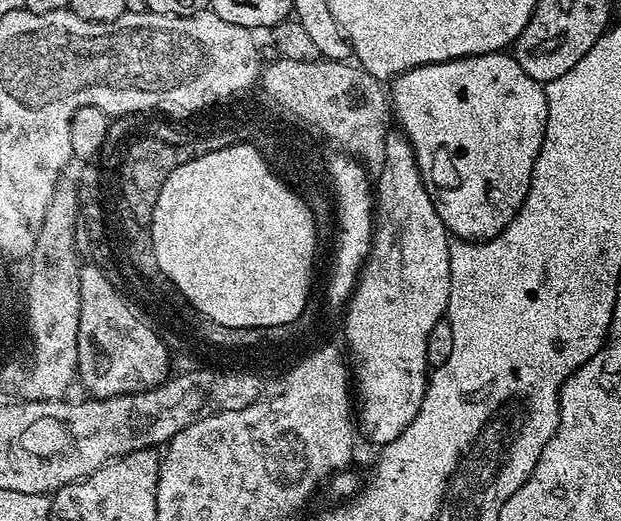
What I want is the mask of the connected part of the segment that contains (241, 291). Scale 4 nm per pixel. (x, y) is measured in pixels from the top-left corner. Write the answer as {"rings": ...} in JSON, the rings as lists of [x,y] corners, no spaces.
{"rings":[[[233,148],[227,152],[218,151],[215,156],[208,156],[205,159],[200,157],[188,160],[186,164],[180,164],[178,168],[172,170],[159,192],[159,198],[156,199],[149,229],[154,234],[162,267],[177,280],[178,284],[184,286],[182,290],[198,304],[199,308],[202,308],[201,312],[208,312],[215,319],[225,321],[225,324],[277,326],[280,322],[292,323],[308,308],[306,299],[310,296],[310,275],[314,272],[314,251],[318,248],[318,228],[314,225],[314,216],[310,209],[309,203],[294,199],[294,195],[286,191],[275,176],[270,176],[270,171],[254,152],[247,148]]]}

